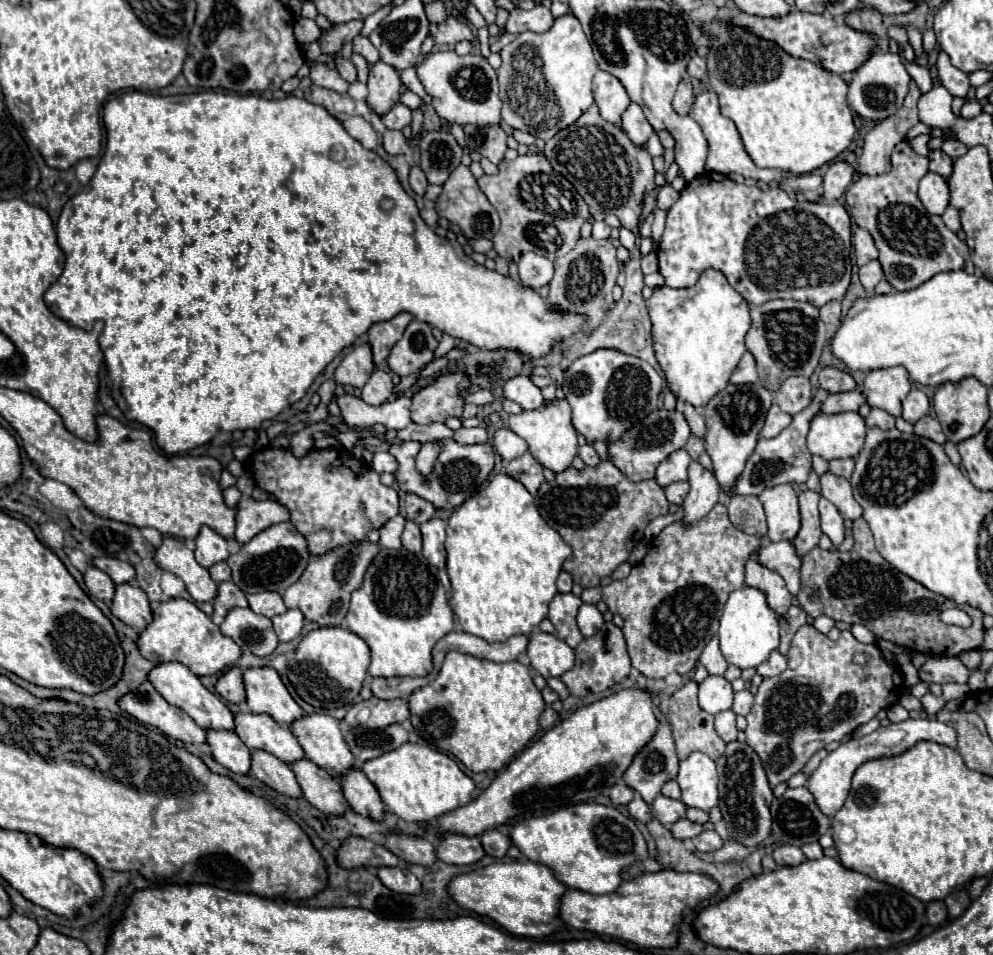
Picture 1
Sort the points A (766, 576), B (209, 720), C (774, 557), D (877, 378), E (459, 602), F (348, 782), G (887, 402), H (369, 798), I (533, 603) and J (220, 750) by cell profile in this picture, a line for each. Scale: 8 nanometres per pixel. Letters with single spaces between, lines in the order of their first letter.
A
B
C
D G
E I
F H
J

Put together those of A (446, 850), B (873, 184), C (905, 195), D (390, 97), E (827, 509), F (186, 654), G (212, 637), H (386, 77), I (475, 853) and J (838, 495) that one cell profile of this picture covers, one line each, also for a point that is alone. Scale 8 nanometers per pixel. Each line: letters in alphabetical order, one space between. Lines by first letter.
A I
B C
D H
E
F G
J

